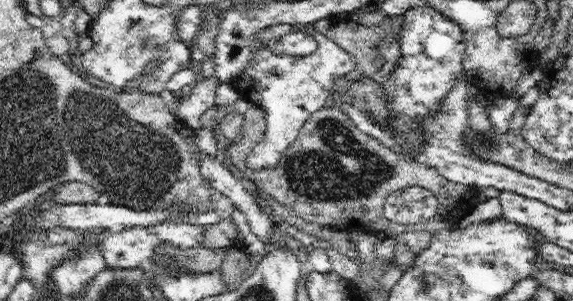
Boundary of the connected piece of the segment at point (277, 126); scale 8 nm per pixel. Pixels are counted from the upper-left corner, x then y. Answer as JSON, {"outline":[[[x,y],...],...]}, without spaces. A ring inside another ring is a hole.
{"outline":[[[282,23],[268,26],[257,34],[253,46],[255,46],[254,54],[232,84],[239,88],[241,98],[262,107],[267,114],[264,136],[247,156],[248,166],[258,170],[276,166],[286,148],[298,138],[298,132],[302,130],[304,122],[317,110],[329,105],[328,100],[333,93],[334,81],[354,70],[355,62],[353,56],[342,50],[338,44],[333,43],[324,33],[316,31],[313,24]],[[298,31],[305,31],[314,36],[316,42],[320,44],[316,51],[308,56],[296,57],[276,54],[270,50],[268,44],[271,40]]]}

